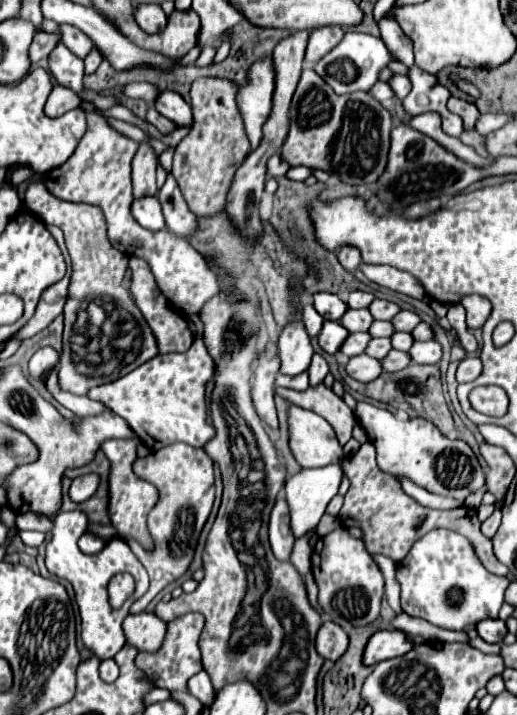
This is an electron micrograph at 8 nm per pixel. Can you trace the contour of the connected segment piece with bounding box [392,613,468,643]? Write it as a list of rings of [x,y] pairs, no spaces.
[[[400,613],[400,615],[394,619],[392,627],[400,629],[400,631],[412,635],[412,637],[422,637],[424,641],[446,641],[446,643],[450,643],[450,641],[460,641],[460,643],[468,641],[468,635],[466,635],[464,631],[460,631],[460,633],[458,633],[458,631],[446,631],[446,629],[434,627],[434,625],[428,623],[428,621],[410,617],[410,615],[406,615],[406,613]]]

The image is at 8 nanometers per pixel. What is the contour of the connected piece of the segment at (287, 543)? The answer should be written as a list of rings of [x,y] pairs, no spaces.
[[[284,491],[278,493],[276,505],[270,513],[268,533],[270,533],[270,547],[276,555],[276,559],[278,561],[290,561],[296,537],[294,537],[292,527],[290,527],[290,509],[288,509],[288,503],[284,499]]]

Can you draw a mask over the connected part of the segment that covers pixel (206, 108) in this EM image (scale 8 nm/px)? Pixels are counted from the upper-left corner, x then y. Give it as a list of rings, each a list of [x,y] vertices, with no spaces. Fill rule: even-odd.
[[[198,77],[190,89],[194,125],[176,147],[172,175],[176,177],[190,209],[198,217],[212,217],[226,211],[226,197],[236,169],[250,153],[250,141],[236,103],[238,89],[240,87],[234,81],[220,77]]]

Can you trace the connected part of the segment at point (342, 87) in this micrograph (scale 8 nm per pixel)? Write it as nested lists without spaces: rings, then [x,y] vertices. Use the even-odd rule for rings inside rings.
[[[348,31],[348,33],[344,35],[344,39],[342,39],[324,59],[320,59],[320,61],[316,63],[314,71],[316,71],[320,77],[324,77],[324,81],[326,81],[338,95],[346,95],[346,93],[354,93],[354,91],[366,91],[366,93],[368,93],[368,91],[374,87],[374,83],[378,81],[380,71],[382,71],[384,67],[388,67],[392,61],[396,61],[396,59],[390,55],[386,43],[384,43],[380,37],[366,35],[366,33],[358,33],[358,31]],[[336,59],[350,59],[350,61],[356,65],[356,69],[358,69],[356,81],[352,81],[352,83],[342,83],[342,81],[334,79],[334,75],[328,73],[328,65],[334,63]]]

